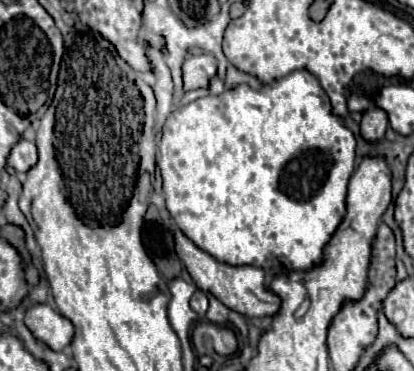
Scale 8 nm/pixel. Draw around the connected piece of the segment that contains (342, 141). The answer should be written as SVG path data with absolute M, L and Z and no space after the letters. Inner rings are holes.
M307 70L291 72L289 76L275 80L273 84L263 86L261 90L253 90L247 84L241 84L233 90L225 90L223 94L215 96L209 94L205 98L199 98L187 106L177 108L169 114L169 118L163 124L163 136L159 144L159 160L157 166L163 176L163 194L165 194L165 206L179 226L179 230L201 250L209 252L215 260L231 264L231 266L275 266L283 270L309 270L313 264L319 264L323 258L323 246L329 242L335 228L341 224L345 214L345 198L347 198L347 182L355 170L355 138L349 128L343 126L343 122L333 116L331 102L317 82L313 74Z

